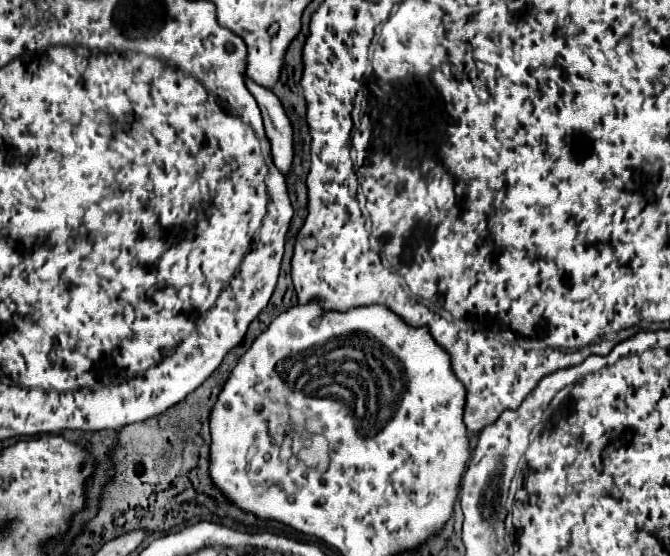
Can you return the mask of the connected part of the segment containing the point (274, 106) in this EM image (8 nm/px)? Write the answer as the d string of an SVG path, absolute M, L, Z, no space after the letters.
M246 80L246 86L248 86L248 90L252 92L252 96L256 98L258 106L262 110L266 136L270 138L270 144L272 144L274 164L282 174L288 174L290 166L292 166L292 158L294 158L292 124L290 124L282 104L280 104L280 100L276 98L274 92L258 86L252 80Z

